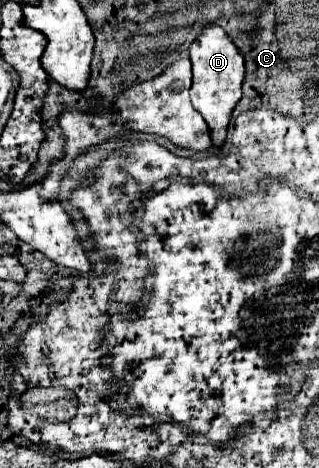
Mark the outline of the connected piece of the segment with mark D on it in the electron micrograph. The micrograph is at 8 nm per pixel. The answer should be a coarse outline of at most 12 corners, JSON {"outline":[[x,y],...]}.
{"outline":[[206,23],[190,45],[192,105],[224,145],[244,59]]}

